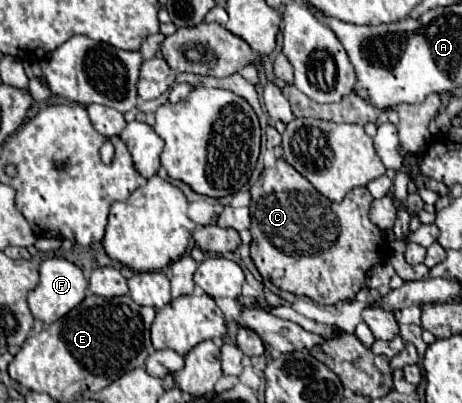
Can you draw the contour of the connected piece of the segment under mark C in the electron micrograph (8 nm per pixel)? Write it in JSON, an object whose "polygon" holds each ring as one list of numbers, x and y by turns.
{"polygon":[[283,158,277,160,275,168,261,172,259,180,251,186,251,260,257,266,259,274,275,284,279,290,307,296,317,304,331,306,345,298,355,298,355,294,365,286,365,278,371,266,383,260,387,254,385,232,379,230,369,220,371,194,367,188,353,188,341,204,333,202,327,206,325,198,309,184,307,178,297,174]]}

